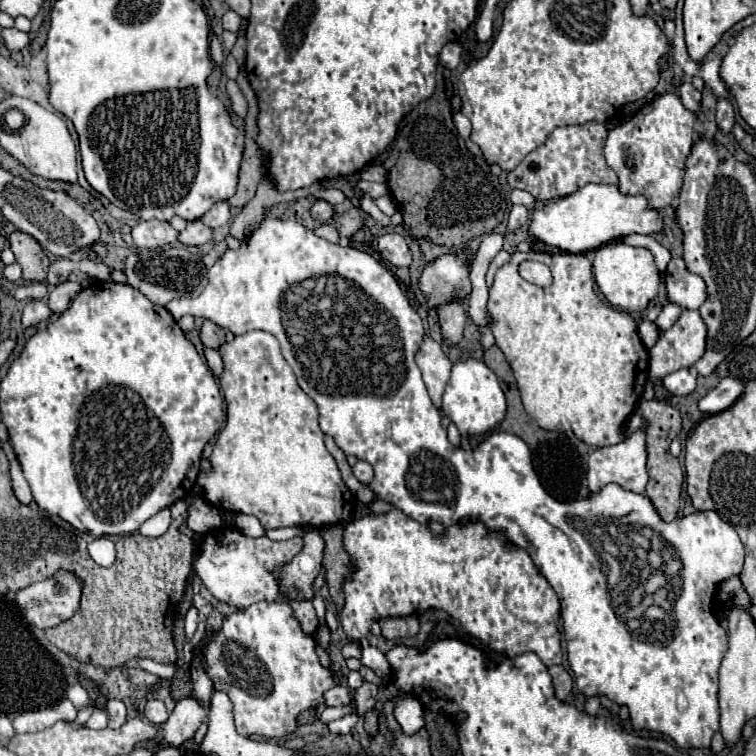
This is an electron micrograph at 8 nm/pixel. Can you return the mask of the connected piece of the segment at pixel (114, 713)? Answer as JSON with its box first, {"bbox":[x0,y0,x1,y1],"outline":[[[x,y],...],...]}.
{"bbox":[107,699,127,729],"outline":[[[117,699],[109,701],[107,703],[107,713],[109,713],[109,725],[107,725],[109,729],[117,729],[117,727],[121,727],[125,723],[127,709],[125,709],[123,701],[117,701]]]}

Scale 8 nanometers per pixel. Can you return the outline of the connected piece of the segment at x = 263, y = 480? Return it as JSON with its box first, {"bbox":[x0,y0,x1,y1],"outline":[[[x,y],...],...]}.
{"bbox":[197,331,355,529],"outline":[[[249,331],[235,337],[231,343],[221,345],[219,353],[225,363],[219,385],[227,401],[227,421],[213,445],[213,471],[205,475],[201,473],[197,479],[197,483],[207,493],[207,501],[217,507],[221,507],[223,503],[225,509],[235,513],[255,515],[265,529],[291,525],[321,527],[331,523],[345,523],[355,507],[355,495],[343,483],[333,455],[325,449],[325,435],[317,423],[317,405],[297,385],[293,369],[283,359],[277,339],[265,331]]]}

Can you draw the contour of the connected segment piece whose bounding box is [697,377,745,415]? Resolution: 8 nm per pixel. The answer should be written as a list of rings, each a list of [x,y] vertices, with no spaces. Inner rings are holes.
[[[725,377],[725,379],[719,381],[717,387],[713,387],[709,393],[705,393],[699,399],[697,407],[705,415],[721,413],[721,411],[725,411],[727,407],[731,407],[739,399],[739,395],[743,393],[743,387],[745,387],[743,381],[733,379],[733,377]]]

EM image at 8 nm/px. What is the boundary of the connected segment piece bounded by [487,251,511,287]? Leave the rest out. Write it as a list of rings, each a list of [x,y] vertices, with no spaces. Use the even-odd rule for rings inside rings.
[[[499,251],[497,253],[497,257],[491,261],[491,265],[489,265],[489,271],[487,271],[487,285],[491,287],[493,285],[493,277],[495,277],[495,271],[503,265],[503,263],[507,263],[511,259],[511,255],[507,253],[507,251]]]

